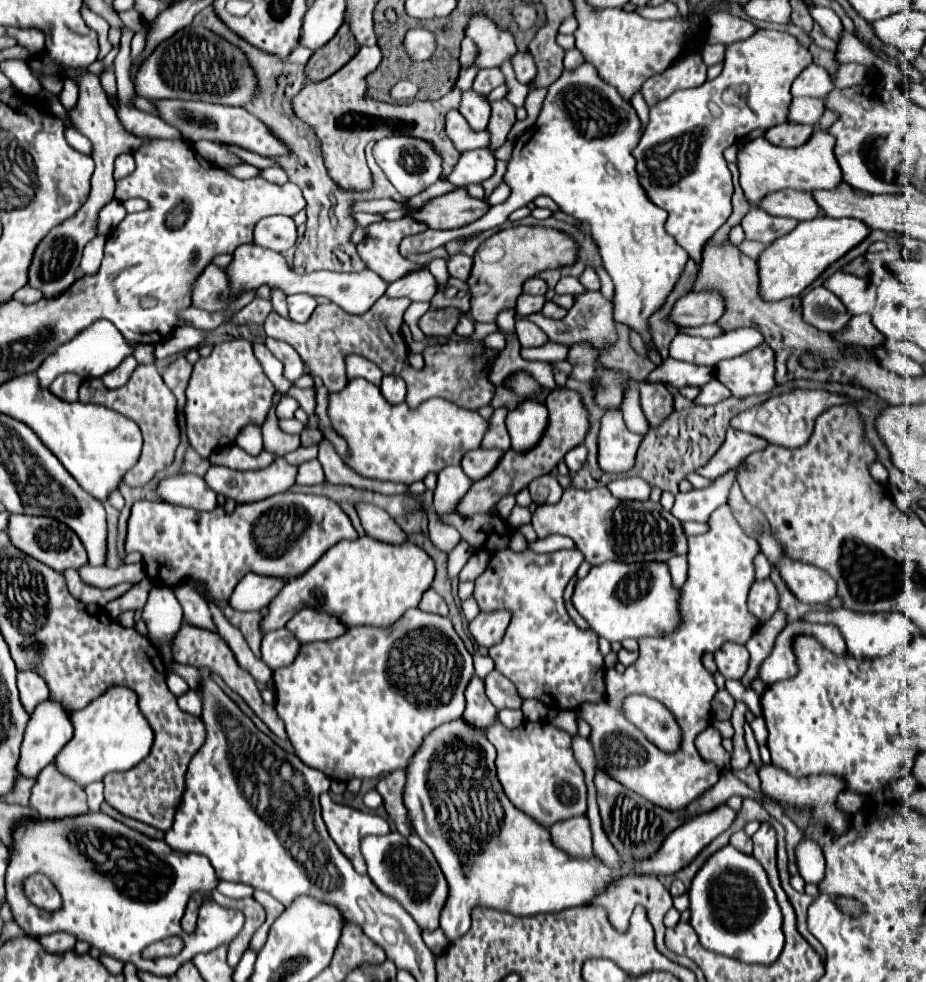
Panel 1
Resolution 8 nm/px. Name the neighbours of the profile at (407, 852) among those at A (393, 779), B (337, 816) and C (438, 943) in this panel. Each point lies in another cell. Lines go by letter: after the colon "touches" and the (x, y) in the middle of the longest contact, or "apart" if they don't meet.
A: touches (401, 833)
B: touches (361, 851)
C: touches (429, 929)

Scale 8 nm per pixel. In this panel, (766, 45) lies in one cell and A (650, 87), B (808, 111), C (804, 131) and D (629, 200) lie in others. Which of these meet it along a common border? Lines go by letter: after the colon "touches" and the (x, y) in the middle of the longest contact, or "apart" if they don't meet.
A: touches (676, 90)
B: touches (788, 108)
C: touches (776, 125)
D: touches (655, 203)

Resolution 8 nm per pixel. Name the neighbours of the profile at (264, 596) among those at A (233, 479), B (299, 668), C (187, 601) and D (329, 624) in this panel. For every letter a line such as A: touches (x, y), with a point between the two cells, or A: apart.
A: apart
B: apart
C: apart
D: apart

